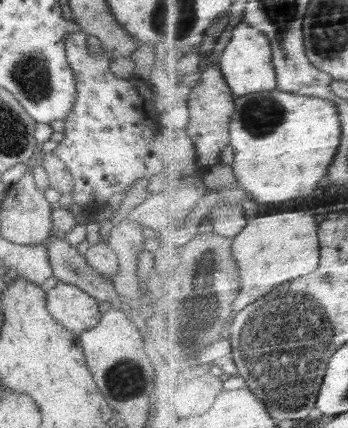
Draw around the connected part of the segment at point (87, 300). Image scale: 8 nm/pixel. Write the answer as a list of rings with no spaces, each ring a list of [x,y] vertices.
[[[62,281],[46,292],[46,306],[54,320],[75,335],[94,328],[103,315],[92,295]]]

